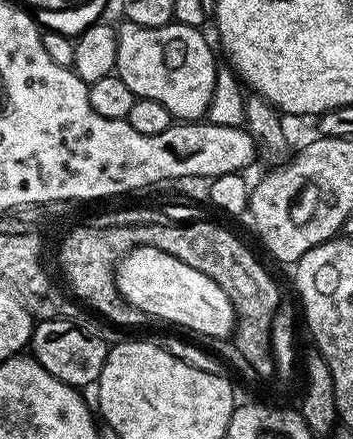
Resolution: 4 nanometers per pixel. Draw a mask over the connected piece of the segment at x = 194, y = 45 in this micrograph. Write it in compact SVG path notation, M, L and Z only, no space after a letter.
M128 21L122 24L116 28L115 73L123 85L138 99L159 101L173 114L174 120L200 120L211 105L219 68L213 47L205 40L206 32L176 21L162 27L140 27Z

